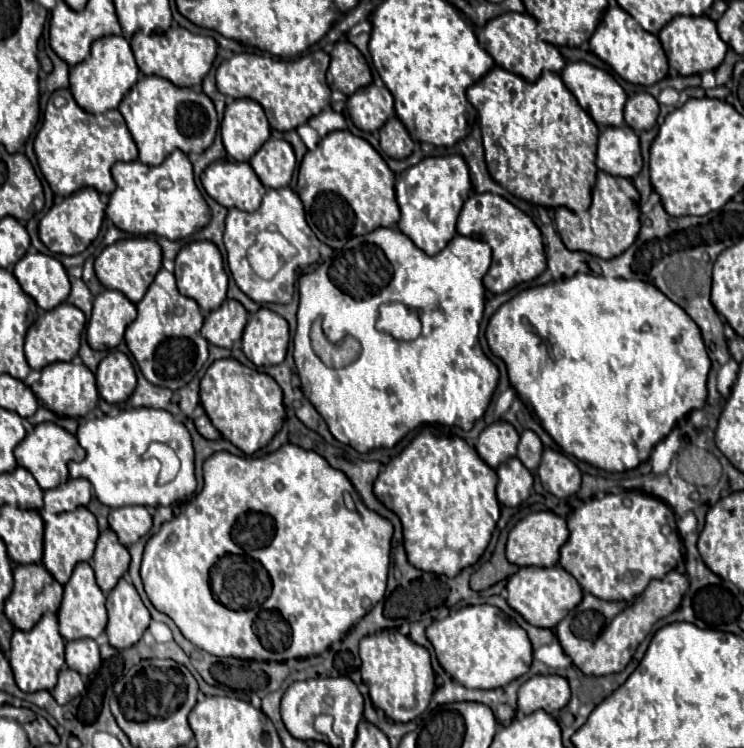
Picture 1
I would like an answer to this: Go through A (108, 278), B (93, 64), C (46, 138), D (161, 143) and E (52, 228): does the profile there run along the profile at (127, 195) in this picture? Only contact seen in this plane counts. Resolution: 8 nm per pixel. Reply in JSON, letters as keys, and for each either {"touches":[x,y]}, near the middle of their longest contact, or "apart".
{"A":{"touches":[145,236]},"B":"apart","C":{"touches":[111,173]},"D":{"touches":[164,159]},"E":{"touches":[104,210]}}

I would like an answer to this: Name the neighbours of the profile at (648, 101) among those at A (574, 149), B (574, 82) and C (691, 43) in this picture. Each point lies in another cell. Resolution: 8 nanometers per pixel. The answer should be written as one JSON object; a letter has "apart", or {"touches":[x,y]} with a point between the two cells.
{"A":"apart","B":{"touches":[623,110]},"C":"apart"}

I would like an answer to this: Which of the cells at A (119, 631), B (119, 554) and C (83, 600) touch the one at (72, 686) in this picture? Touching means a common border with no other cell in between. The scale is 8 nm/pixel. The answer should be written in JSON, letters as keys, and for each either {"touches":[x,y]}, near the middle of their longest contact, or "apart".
{"A":"apart","B":"apart","C":"apart"}

